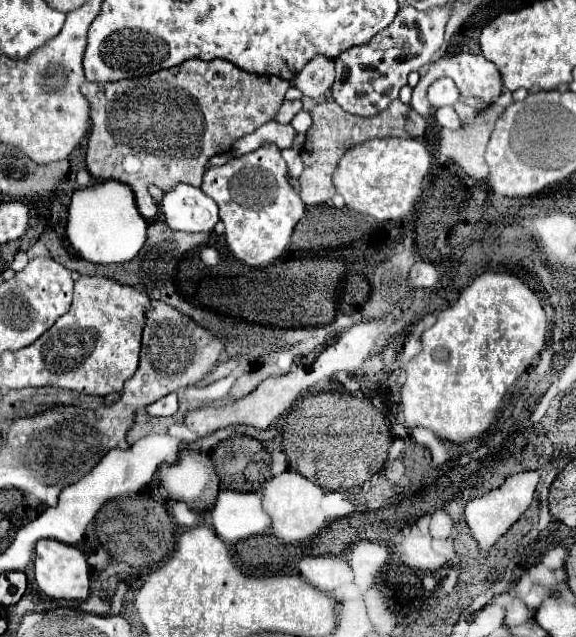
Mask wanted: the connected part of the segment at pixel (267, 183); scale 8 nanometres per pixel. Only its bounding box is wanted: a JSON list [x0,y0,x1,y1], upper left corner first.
[202,146,306,266]

